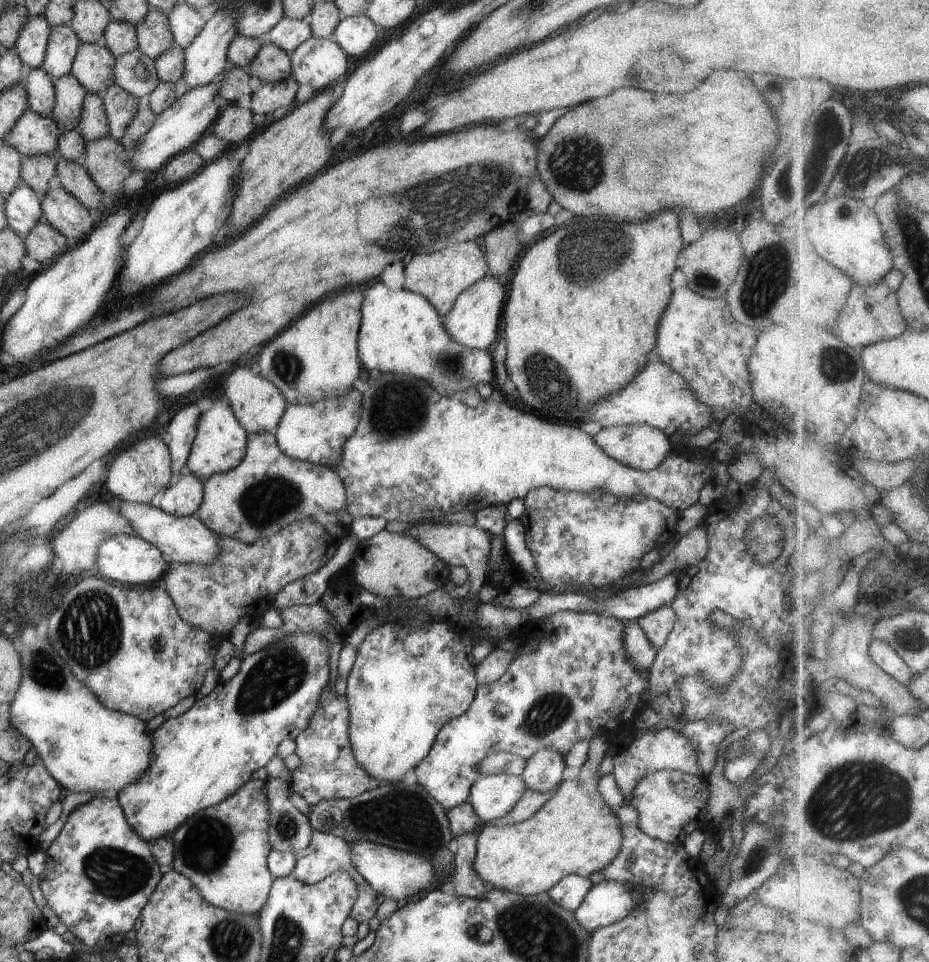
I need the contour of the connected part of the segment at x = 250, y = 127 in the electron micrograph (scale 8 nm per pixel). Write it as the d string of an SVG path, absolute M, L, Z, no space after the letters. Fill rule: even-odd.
M231 104L219 112L210 132L227 145L238 145L239 142L249 141L248 138L257 127L252 122L253 115L252 110Z

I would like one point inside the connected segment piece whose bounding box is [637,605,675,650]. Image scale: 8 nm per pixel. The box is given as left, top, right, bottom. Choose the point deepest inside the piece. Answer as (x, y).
(657, 625)

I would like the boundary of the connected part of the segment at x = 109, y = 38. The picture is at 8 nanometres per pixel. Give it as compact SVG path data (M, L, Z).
M112 19L107 24L100 43L104 44L116 59L132 52L139 48L136 26Z

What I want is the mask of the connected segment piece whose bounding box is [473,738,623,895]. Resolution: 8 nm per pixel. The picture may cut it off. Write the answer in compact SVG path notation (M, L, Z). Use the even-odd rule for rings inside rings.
M593 738L589 742L587 761L579 770L579 775L572 780L563 780L553 795L528 820L508 824L483 824L477 835L477 855L473 862L475 871L483 881L490 886L515 892L521 895L537 895L547 892L561 878L575 874L588 877L593 872L601 872L615 858L621 849L623 841L621 826L623 825L615 811L604 801L598 791L600 763L610 750L611 741Z

